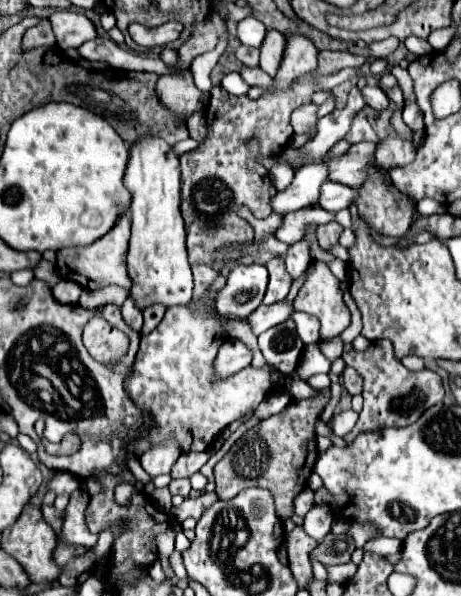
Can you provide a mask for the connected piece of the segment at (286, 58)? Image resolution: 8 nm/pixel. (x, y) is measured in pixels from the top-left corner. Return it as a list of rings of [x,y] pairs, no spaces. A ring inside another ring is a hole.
[[[286,34],[286,50],[282,56],[280,70],[276,78],[280,80],[280,88],[290,86],[294,78],[304,72],[312,72],[318,62],[318,50],[312,40],[302,34]]]

